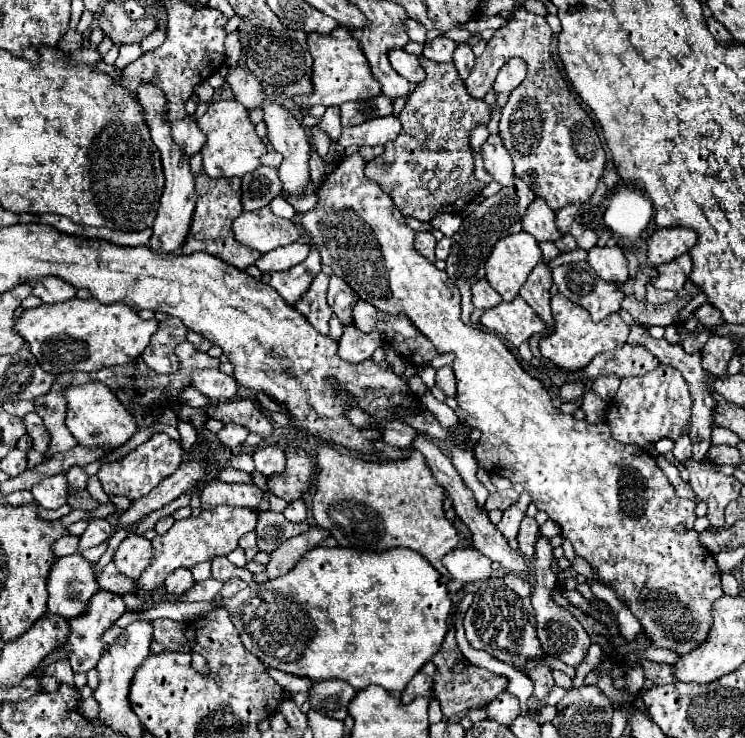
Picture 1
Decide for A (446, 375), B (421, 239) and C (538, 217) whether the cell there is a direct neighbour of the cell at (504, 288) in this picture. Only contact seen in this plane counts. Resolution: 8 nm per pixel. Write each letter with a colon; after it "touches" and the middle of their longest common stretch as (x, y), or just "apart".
A: apart
B: apart
C: touches (531, 235)

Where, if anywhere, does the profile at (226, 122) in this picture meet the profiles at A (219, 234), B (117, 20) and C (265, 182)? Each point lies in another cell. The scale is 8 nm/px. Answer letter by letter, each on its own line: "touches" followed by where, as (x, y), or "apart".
A: touches (221, 176)
B: apart
C: touches (250, 172)

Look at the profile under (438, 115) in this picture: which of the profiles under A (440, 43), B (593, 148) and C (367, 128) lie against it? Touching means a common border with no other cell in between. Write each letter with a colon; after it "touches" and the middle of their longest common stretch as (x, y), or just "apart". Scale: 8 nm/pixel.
A: touches (434, 60)
B: touches (471, 94)
C: touches (398, 133)

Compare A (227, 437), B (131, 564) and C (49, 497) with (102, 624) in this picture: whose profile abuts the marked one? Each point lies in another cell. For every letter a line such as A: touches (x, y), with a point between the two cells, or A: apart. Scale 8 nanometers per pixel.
A: apart
B: apart
C: apart

